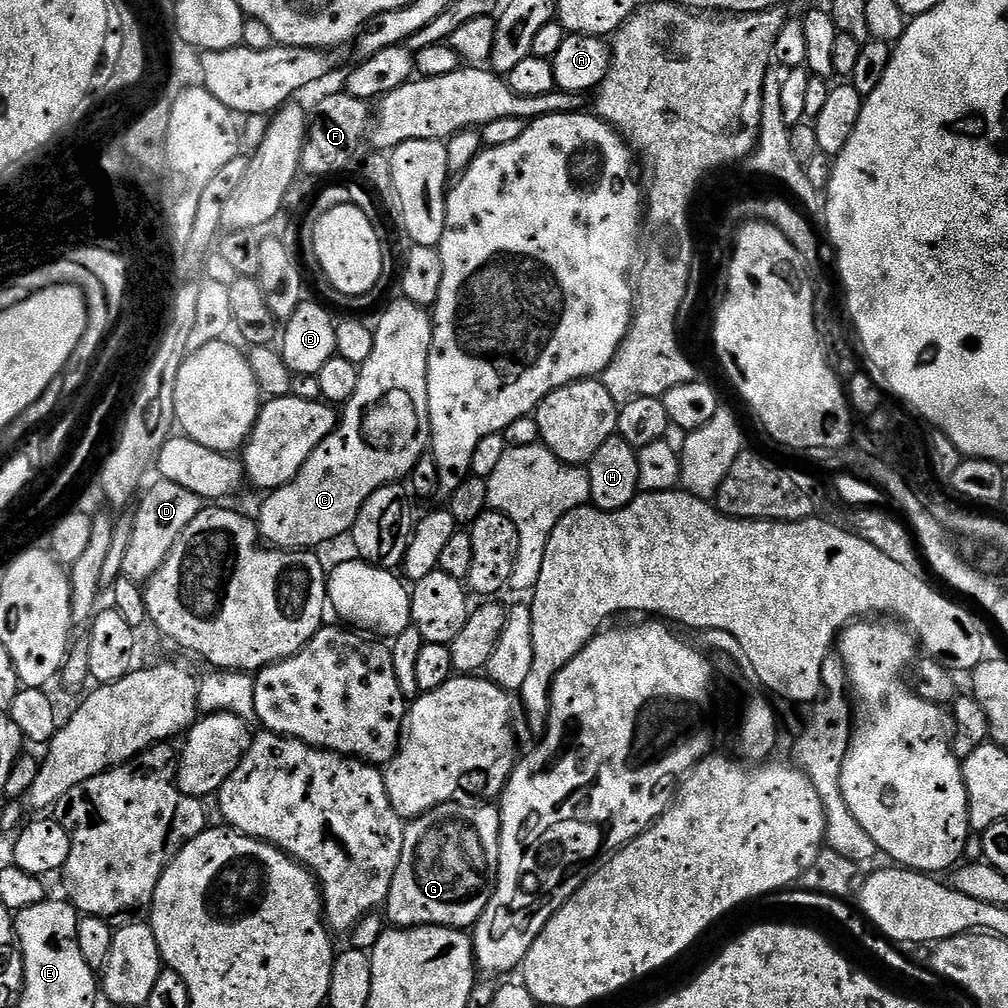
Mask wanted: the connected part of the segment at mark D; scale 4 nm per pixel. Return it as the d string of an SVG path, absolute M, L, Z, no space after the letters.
M161 479L148 493L139 497L136 512L134 511L134 530L130 534L130 546L126 549L126 562L123 575L137 582L146 582L158 569L163 568L170 550L178 542L182 530L190 526L202 507L202 500L188 489L174 482Z

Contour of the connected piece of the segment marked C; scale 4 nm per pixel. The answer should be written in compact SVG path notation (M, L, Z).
M397 298L381 314L380 321L374 324L374 350L370 354L370 358L366 358L366 362L359 365L360 381L358 382L358 390L354 390L354 398L350 398L350 402L343 405L342 417L339 419L336 428L316 447L314 454L310 454L310 458L306 458L302 470L298 470L298 474L290 483L283 484L280 488L269 491L265 495L268 497L265 498L264 505L260 508L258 527L261 537L269 545L281 550L316 550L319 549L319 544L328 546L339 535L351 533L352 527L356 524L358 514L362 510L364 503L370 498L370 494L374 494L379 488L385 488L388 484L395 484L403 481L405 478L411 477L414 466L418 466L420 459L429 451L432 439L430 418L428 417L428 355L432 349L432 317L433 313L429 309L418 306L414 302L403 298Z

